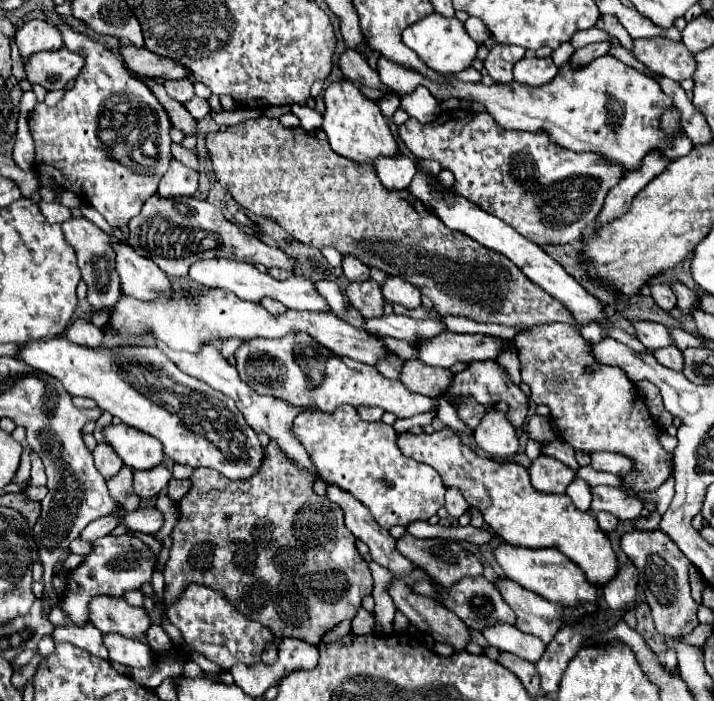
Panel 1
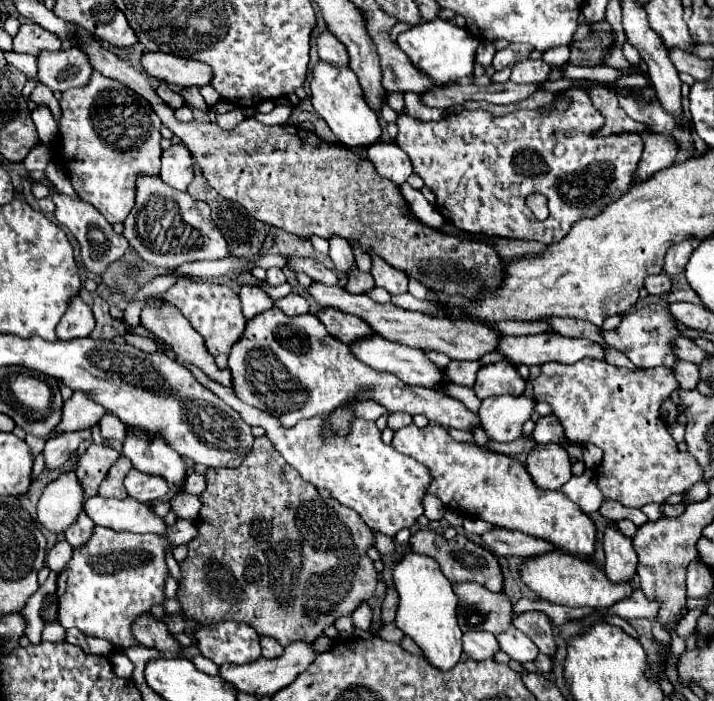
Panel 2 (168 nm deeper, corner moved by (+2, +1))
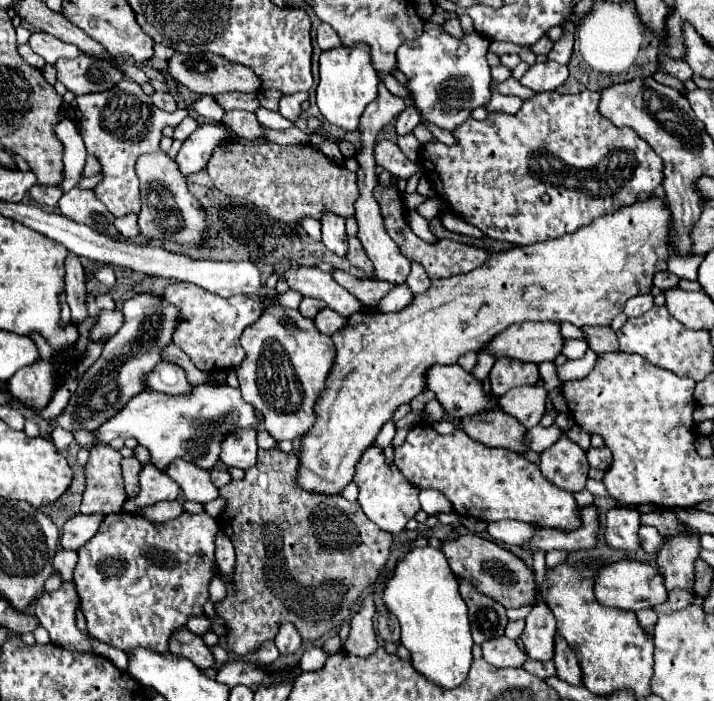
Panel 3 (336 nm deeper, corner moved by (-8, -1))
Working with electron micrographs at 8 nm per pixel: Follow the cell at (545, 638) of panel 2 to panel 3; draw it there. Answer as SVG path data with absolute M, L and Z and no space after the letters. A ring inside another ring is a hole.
M563 637L555 639L555 667L557 667L557 677L571 683L571 685L581 685L583 677L581 677L581 667L577 663L575 651L567 645L567 641Z

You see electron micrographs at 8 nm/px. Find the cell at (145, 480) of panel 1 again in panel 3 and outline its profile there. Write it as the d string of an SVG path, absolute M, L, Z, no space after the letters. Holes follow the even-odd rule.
M151 463L143 465L139 477L141 477L141 491L133 499L137 509L151 507L151 505L155 505L159 501L173 501L173 499L177 499L179 485L169 475L163 475Z

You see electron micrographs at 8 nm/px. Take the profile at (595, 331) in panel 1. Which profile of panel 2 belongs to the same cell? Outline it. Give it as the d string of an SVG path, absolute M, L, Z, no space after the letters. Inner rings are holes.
M653 303L653 305L647 305L639 311L631 311L621 317L621 323L617 329L613 331L603 331L603 337L605 337L605 343L615 347L617 351L625 353L639 369L645 369L645 367L673 367L673 363L677 361L677 357L673 355L671 351L671 341L679 335L679 331L675 329L675 321L671 317L671 313L659 305L659 303Z

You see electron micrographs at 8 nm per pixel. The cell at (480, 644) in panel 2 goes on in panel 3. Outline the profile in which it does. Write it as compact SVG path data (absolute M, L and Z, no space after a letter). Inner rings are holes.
M497 637L483 643L483 659L495 667L523 667L527 655L521 651L517 641L507 637Z

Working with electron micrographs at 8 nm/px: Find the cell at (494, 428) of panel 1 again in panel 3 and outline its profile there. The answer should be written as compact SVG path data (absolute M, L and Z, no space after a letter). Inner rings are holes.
M525 385L525 387L515 387L515 389L507 391L499 399L499 405L505 413L513 415L527 429L531 429L539 423L539 419L545 413L545 399L547 399L547 391L543 387Z

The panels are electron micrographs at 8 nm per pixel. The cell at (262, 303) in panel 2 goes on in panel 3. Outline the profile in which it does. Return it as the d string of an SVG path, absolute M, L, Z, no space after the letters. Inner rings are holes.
M289 289L289 291L285 291L283 295L279 295L279 305L283 305L283 307L293 307L293 309L297 309L299 307L299 303L301 303L301 299L303 299L303 295L299 295L297 291L293 291L293 289Z

